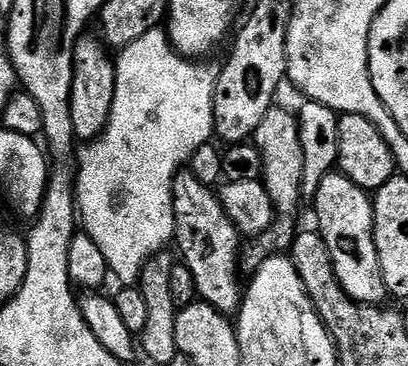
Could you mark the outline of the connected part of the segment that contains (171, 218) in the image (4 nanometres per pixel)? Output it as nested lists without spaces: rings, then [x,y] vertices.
[[[166,29],[150,30],[141,36],[134,44],[129,44],[124,50],[118,51],[115,62],[115,99],[113,100],[113,112],[111,113],[111,125],[105,128],[105,132],[100,138],[95,139],[86,147],[87,150],[78,155],[77,158],[77,205],[79,208],[79,218],[82,229],[101,248],[107,261],[107,269],[112,275],[115,274],[123,281],[122,285],[127,288],[134,287],[143,276],[143,267],[146,266],[150,258],[156,254],[166,251],[167,245],[172,245],[175,236],[175,209],[173,208],[173,186],[175,175],[180,173],[190,163],[193,152],[197,148],[208,145],[215,134],[215,79],[216,75],[211,74],[207,64],[200,64],[190,58],[184,58],[178,50],[171,44],[171,40]]]

